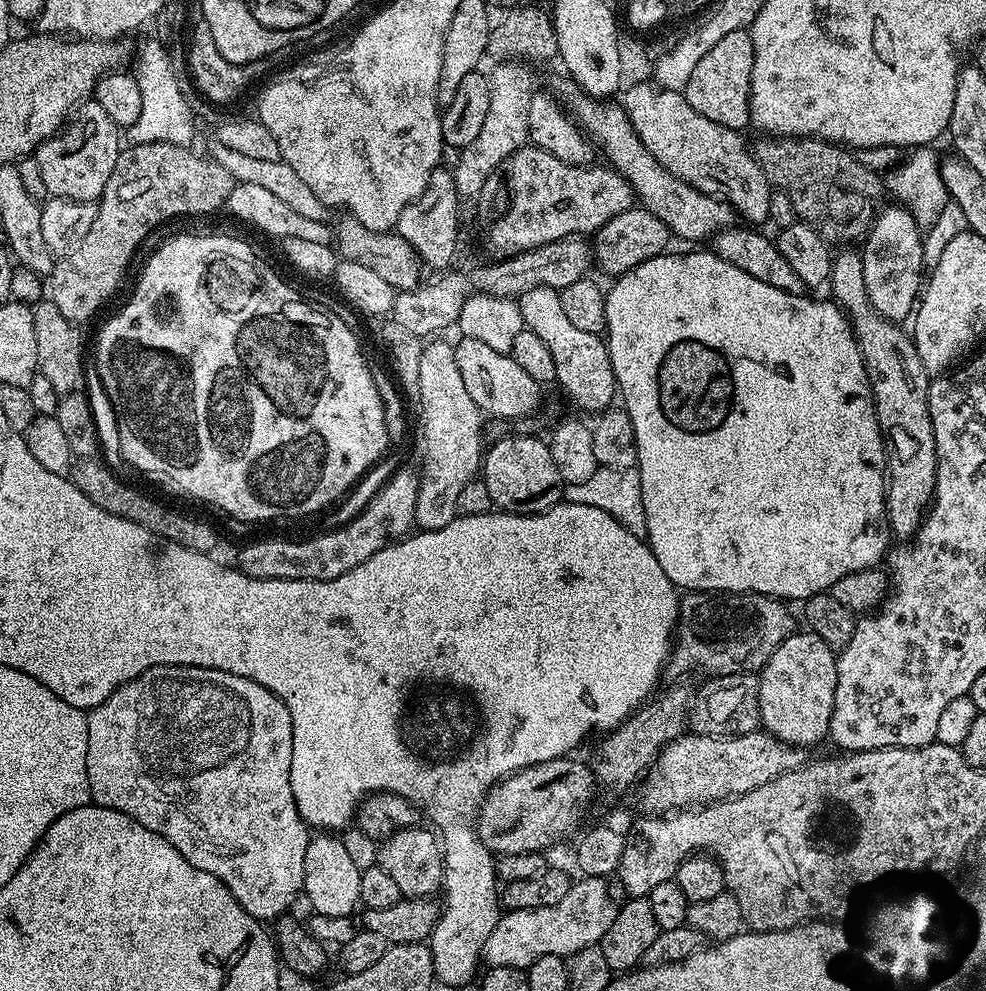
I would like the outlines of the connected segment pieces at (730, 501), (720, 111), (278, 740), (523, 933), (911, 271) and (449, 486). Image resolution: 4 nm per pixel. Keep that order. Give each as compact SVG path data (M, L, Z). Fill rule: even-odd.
M672 250L672 251L669 251L669 252L668 252L668 253L667 253L667 254L665 254L665 255L662 255L662 256L655 256L655 257L654 257L654 258L650 258L650 259L649 259L649 260L643 260L643 262L642 262L642 263L640 263L640 264L639 264L639 265L638 265L638 266L634 266L634 267L633 267L633 268L632 268L632 269L631 269L631 270L629 270L629 272L622 272L622 273L620 273L620 275L619 275L619 276L617 276L617 277L615 277L615 279L613 279L613 280L612 280L612 281L611 281L611 283L612 283L612 289L611 289L611 288L610 288L610 287L609 287L609 288L608 288L608 289L607 289L607 292L606 292L606 295L605 295L605 297L604 297L604 305L605 305L605 306L606 306L606 343L607 343L607 346L608 346L608 353L609 353L609 354L610 354L610 366L611 366L611 367L612 367L612 369L613 369L613 370L614 370L614 378L615 378L615 379L616 379L616 387L617 387L617 389L618 389L618 396L619 396L619 399L620 399L620 400L621 400L621 401L622 401L622 400L623 400L623 399L624 399L624 403L622 403L622 408L623 408L623 410L624 410L624 411L625 411L625 412L627 412L627 414L628 414L628 416L629 416L629 418L630 418L630 422L631 422L631 423L632 423L632 424L633 424L633 442L635 442L635 443L636 443L636 446L637 446L637 462L636 462L636 468L637 468L637 469L639 469L639 472L640 472L640 476L641 476L641 488L642 488L642 504L643 504L643 506L645 506L645 512L646 512L646 526L647 526L647 527L648 527L648 534L647 534L647 537L646 537L646 543L647 543L647 545L648 545L648 547L649 547L649 548L651 548L651 550L652 550L652 553L653 553L653 554L654 554L654 558L658 558L658 566L662 566L662 570L663 570L663 571L664 571L664 573L666 573L666 578L670 578L670 582L671 582L671 583L672 583L672 584L674 584L674 585L676 585L676 587L677 587L677 589L680 589L680 590L687 590L687 591L690 591L690 592L757 592L757 593L758 593L758 594L762 594L762 595L763 595L763 596L775 596L775 597L776 597L776 599L777 599L777 600L783 600L783 601L785 601L785 602L793 602L793 601L792 601L792 600L797 600L797 602L803 602L803 601L805 601L805 600L808 600L808 599L810 599L810 598L811 598L811 597L812 597L812 596L813 596L813 595L814 595L814 594L818 594L818 593L819 593L819 592L827 592L827 591L829 591L829 590L831 590L831 589L832 589L832 587L833 587L833 586L834 586L834 582L838 582L838 578L842 578L842 577L843 577L843 576L845 576L845 575L846 575L846 574L850 574L850 573L851 573L851 572L853 572L853 571L854 571L854 570L862 570L862 569L863 569L863 568L874 568L874 567L877 567L877 565L879 565L879 564L880 564L880 563L881 563L881 560L882 560L882 557L883 557L883 556L884 556L884 555L885 555L885 553L887 553L887 551L888 551L888 549L889 549L889 547L890 547L890 532L889 532L889 529L888 529L888 528L887 528L887 527L886 527L886 517L885 517L885 514L884 514L884 493L885 493L885 491L886 491L886 461L885 461L885 458L884 458L884 439L883 439L883 438L882 438L882 434L881 434L881 433L880 433L880 427L879 427L879 426L878 426L878 418L877 418L877 417L876 417L876 407L875 407L875 406L874 406L874 398L873 398L873 397L872 397L872 387L871 387L871 386L870 386L870 382L869 382L869 381L868 381L868 375L867 375L867 374L866 374L866 366L865 366L865 365L864 365L864 363L863 363L863 362L862 362L862 354L861 354L861 353L860 353L860 351L859 351L859 350L858 350L858 342L857 342L857 341L856 341L856 335L855 335L855 334L853 334L853 332L852 332L852 325L851 325L851 324L849 324L849 323L848 323L848 318L847 318L847 316L845 316L845 315L844 315L844 309L843 309L843 308L841 308L841 307L840 307L840 305L839 305L839 304L837 304L837 303L835 303L835 302L833 302L833 301L832 301L832 300L831 300L831 299L828 299L828 298L825 298L825 300L811 300L811 298L810 298L810 296L811 296L811 295L808 295L808 294L805 294L805 295L803 295L803 296L795 296L795 295L794 295L794 294L790 294L790 293L789 293L789 292L787 292L787 291L786 291L786 290L778 290L778 286L766 286L766 282L758 282L758 278L754 278L754 274L746 274L746 270L738 270L738 266L730 266L730 262L726 262L726 261L725 261L725 260L723 260L723 259L722 259L722 258L718 258L718 257L717 257L717 256L716 256L716 253L715 253L715 251L712 251L712 250L708 250L708 252L675 252L675 250Z
M734 30L734 34L726 34L716 45L706 50L702 62L694 66L694 74L690 74L690 82L686 82L683 94L686 102L710 118L710 122L718 122L718 126L744 130L749 127L750 94L752 93L752 71L754 70L754 42L748 30Z
M154 666L146 670L138 678L121 684L106 702L87 713L88 717L88 749L86 750L86 774L90 778L91 803L118 810L138 822L146 830L154 830L174 850L186 858L198 870L206 870L206 874L214 874L228 889L230 894L244 907L246 914L261 922L275 921L276 917L285 915L288 908L304 891L303 867L305 853L310 841L310 828L298 814L298 806L294 802L294 790L290 790L290 758L294 750L294 732L290 722L290 710L266 686L254 682L250 678L242 678L238 674L230 674L213 668L198 666Z
M585 876L577 881L569 883L566 895L554 906L505 911L494 930L490 930L490 938L486 938L483 963L494 968L510 966L526 970L539 956L567 958L586 946L599 944L617 916L616 901L605 877Z
M891 206L879 213L868 229L866 243L862 248L864 277L868 283L870 302L893 322L904 322L913 315L922 292L924 237L922 229L914 222L907 208Z
M436 338L431 342L425 343L421 350L421 362L419 363L418 373L418 406L420 406L420 424L424 427L424 465L418 468L420 485L418 486L418 506L414 506L414 518L416 519L415 527L425 532L433 532L434 530L442 530L451 520L456 519L458 515L458 494L462 494L462 489L477 479L478 473L482 468L482 444L480 448L480 420L482 421L482 413L480 407L474 402L474 398L470 398L470 394L466 391L466 385L462 382L462 373L458 370L458 362L456 361L456 349L451 343L440 340L444 338Z

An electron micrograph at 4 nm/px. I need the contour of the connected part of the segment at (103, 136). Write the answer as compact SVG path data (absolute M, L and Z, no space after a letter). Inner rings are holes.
M84 102L75 109L74 115L56 135L36 147L34 158L42 179L46 181L49 197L57 196L74 202L96 202L106 190L106 182L110 182L114 174L121 151L121 129L110 122L102 106L95 102Z

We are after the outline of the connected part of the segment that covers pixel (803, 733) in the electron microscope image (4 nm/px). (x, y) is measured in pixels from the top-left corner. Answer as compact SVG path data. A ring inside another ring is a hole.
M811 630L793 631L791 636L774 650L774 654L766 662L766 666L760 669L758 679L758 706L760 707L760 722L763 731L771 736L777 736L782 742L795 744L796 747L807 749L808 744L816 744L820 739L828 736L830 718L834 710L834 690L838 682L838 670L836 669L837 653L818 634Z

